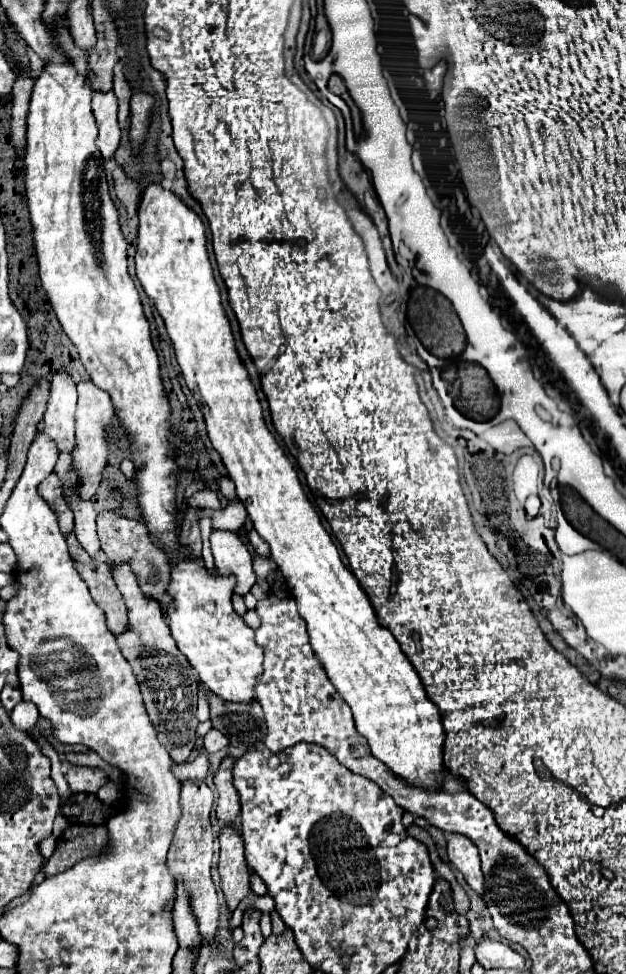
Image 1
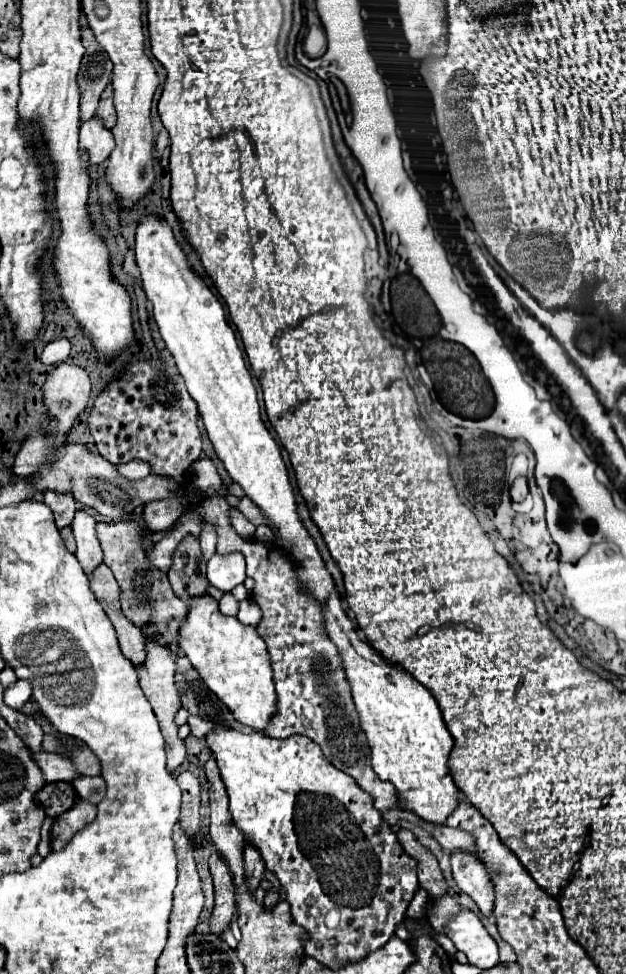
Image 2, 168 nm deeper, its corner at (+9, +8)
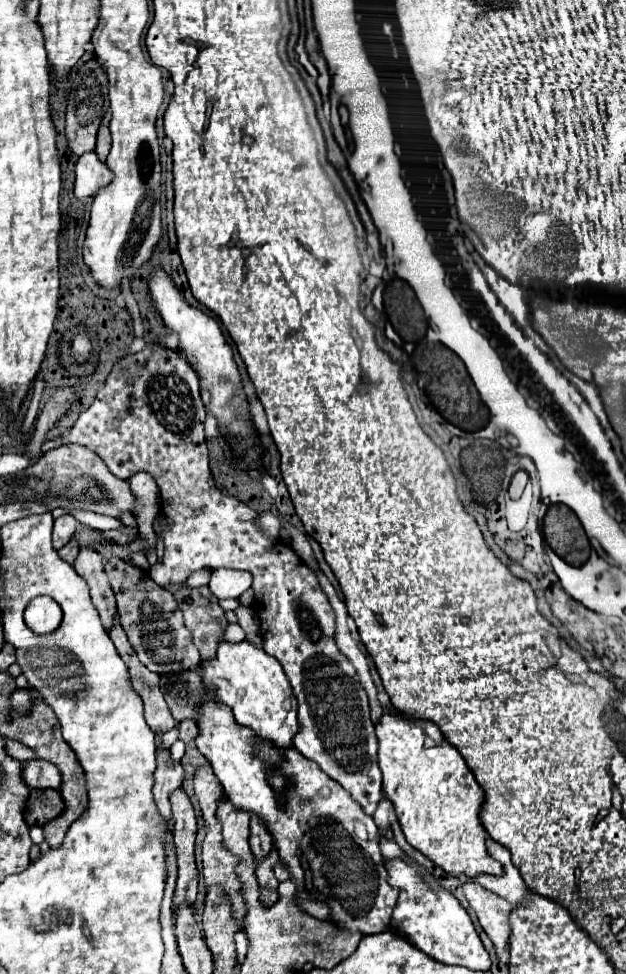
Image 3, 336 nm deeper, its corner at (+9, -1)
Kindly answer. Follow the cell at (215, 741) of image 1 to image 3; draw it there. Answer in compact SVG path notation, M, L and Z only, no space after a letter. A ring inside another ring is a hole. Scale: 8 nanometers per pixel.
M184 720L180 722L180 740L184 742L192 742L198 734L198 724L194 720Z

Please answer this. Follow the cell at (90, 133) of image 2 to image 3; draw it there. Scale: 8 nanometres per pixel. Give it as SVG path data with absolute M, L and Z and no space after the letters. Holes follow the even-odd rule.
M96 152L82 154L76 162L76 184L74 184L74 194L80 200L86 200L102 186L108 184L108 178L112 178L112 170L108 170L106 162L100 162Z

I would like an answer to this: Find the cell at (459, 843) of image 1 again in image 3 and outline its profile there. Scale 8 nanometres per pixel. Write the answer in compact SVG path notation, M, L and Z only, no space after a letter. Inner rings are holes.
M470 880L462 884L462 890L464 890L468 904L476 912L482 930L494 942L496 952L502 958L508 948L508 936L510 936L508 916L510 916L512 904L506 902L504 898L500 898L498 894L482 888L480 884L470 882Z

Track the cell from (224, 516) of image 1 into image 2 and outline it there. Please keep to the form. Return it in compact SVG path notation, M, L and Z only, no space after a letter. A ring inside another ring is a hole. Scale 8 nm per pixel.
M206 525L200 535L200 547L202 547L202 559L208 561L216 553L216 529L212 525Z

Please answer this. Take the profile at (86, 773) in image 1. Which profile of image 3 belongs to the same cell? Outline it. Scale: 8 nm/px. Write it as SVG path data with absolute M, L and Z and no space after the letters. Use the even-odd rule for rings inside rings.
M40 758L22 764L22 776L30 788L56 788L58 790L62 784L58 768L52 762L46 762Z

